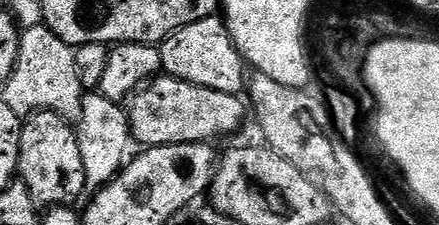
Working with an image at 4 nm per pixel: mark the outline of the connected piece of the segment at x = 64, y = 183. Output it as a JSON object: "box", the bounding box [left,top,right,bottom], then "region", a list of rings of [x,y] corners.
{"box":[17,111,87,208],"region":[[[54,111],[32,113],[22,123],[17,177],[28,188],[28,196],[39,208],[69,207],[87,193],[83,161],[75,127]]]}

